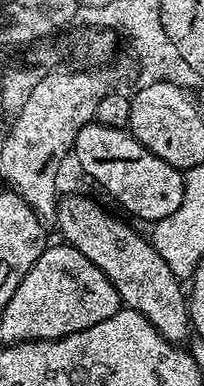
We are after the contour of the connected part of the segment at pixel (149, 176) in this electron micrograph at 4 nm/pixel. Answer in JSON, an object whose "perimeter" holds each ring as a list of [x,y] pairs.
{"perimeter":[[[91,121],[78,132],[74,159],[133,219],[141,218],[155,224],[170,212],[178,212],[184,195],[184,174],[178,168],[158,160],[150,148],[138,144],[127,129],[106,128],[101,122]]]}

